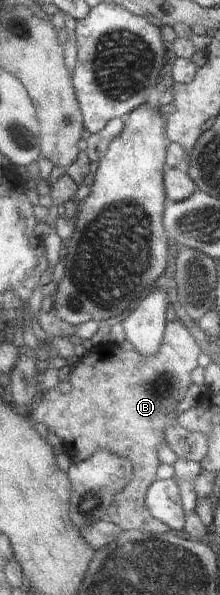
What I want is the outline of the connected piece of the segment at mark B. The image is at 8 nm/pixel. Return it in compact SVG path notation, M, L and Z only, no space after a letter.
M170 306L167 309L166 314L166 327L165 332L163 333L163 338L160 344L160 347L157 349L155 354L152 354L151 357L148 356L145 358L142 354L138 353L128 340L124 340L121 344L116 344L114 346L105 346L102 349L88 348L84 353L84 358L80 361L80 365L74 369L70 375L70 385L72 385L72 390L69 393L62 393L58 388L50 390L41 390L39 394L39 403L34 407L31 412L31 415L34 420L41 422L47 426L50 432L56 434L62 440L67 453L72 463L78 463L81 461L86 461L92 457L93 453L96 453L101 449L108 449L110 453L116 454L117 456L127 459L133 470L131 471L130 479L127 481L127 484L119 491L115 493L114 499L112 500L108 520L114 522L116 525L119 525L124 530L138 530L141 532L152 532L155 534L166 533L169 527L166 524L163 524L161 521L158 521L155 517L152 517L152 514L148 511L146 504L146 495L150 491L150 487L156 481L156 470L161 464L158 459L158 447L164 445L167 441L164 432L166 428L170 426L180 426L178 423L183 421L183 417L188 411L183 412L182 414L176 413L176 409L180 409L180 401L184 401L184 397L188 397L188 389L192 389L192 373L196 373L196 369L200 369L200 363L198 363L198 356L203 352L203 349L199 346L194 336L188 332L186 326L183 322L179 322L178 316L174 315L174 310Z

